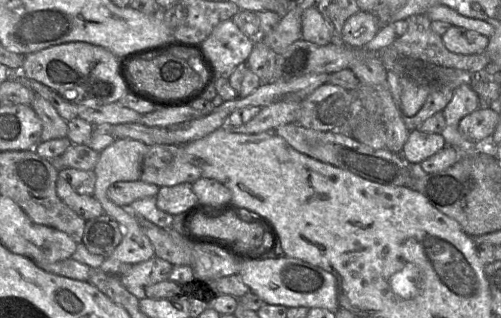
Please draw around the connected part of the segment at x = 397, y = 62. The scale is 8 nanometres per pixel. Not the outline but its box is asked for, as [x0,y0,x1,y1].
[379,44,471,116]

